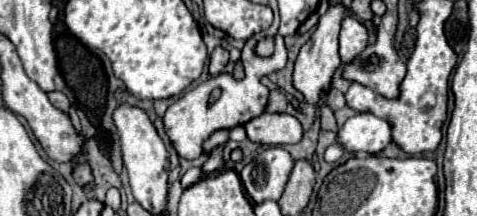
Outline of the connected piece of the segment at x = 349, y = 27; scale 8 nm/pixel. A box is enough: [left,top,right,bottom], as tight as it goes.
[339,17,367,63]

